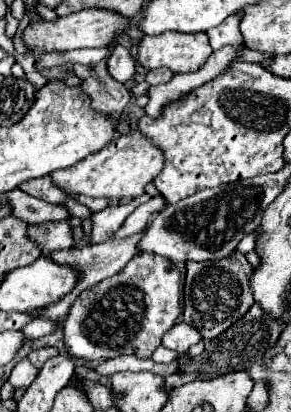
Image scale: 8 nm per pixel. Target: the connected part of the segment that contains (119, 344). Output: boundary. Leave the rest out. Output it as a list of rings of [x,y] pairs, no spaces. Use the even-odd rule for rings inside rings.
[[[153,253],[135,255],[127,267],[115,277],[103,279],[99,285],[83,291],[75,305],[69,309],[65,319],[65,349],[71,357],[81,357],[85,361],[107,361],[117,355],[133,353],[137,357],[151,357],[151,353],[161,345],[161,337],[175,325],[179,317],[179,271],[165,257],[155,257]]]

